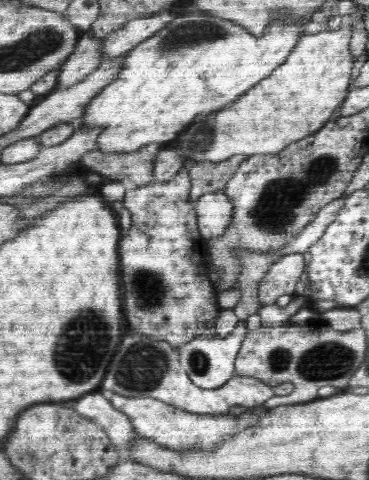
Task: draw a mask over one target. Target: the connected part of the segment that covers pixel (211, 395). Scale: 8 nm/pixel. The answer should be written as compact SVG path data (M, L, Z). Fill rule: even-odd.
M131 332L124 334L122 347L114 355L110 369L104 377L101 388L112 390L124 397L151 397L193 414L220 415L228 412L232 405L255 407L264 405L276 396L274 387L254 377L234 375L229 383L220 389L202 389L190 381L179 360L179 351L166 341Z

